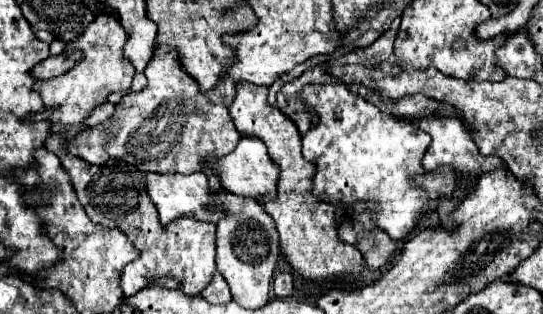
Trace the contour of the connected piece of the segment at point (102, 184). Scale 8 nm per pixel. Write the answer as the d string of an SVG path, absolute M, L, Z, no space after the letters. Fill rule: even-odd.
M64 132L52 134L46 140L46 148L60 158L62 168L70 174L80 204L96 224L122 230L140 250L138 260L134 260L122 272L124 296L130 298L134 292L146 286L162 286L170 290L182 290L186 294L200 294L216 272L216 224L194 218L178 218L170 224L160 224L156 206L146 192L144 172L124 160L110 160L102 166L88 164L66 150L68 140L70 138Z

